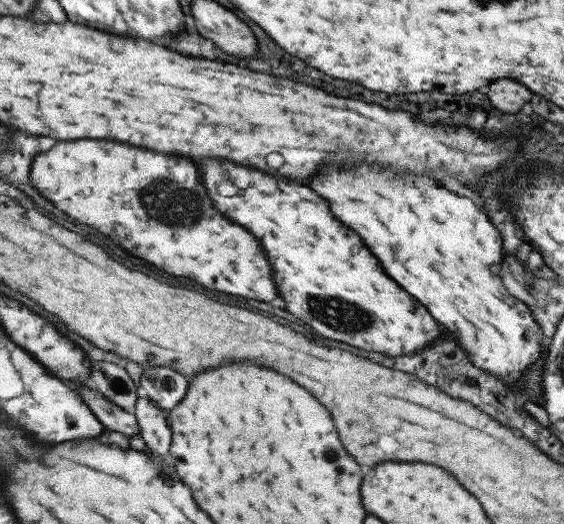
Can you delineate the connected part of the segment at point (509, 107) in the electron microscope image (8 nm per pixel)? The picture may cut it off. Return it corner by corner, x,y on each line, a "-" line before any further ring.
493,81
487,87
487,99
491,105
503,113
517,113
525,101
529,101
531,91
517,81

